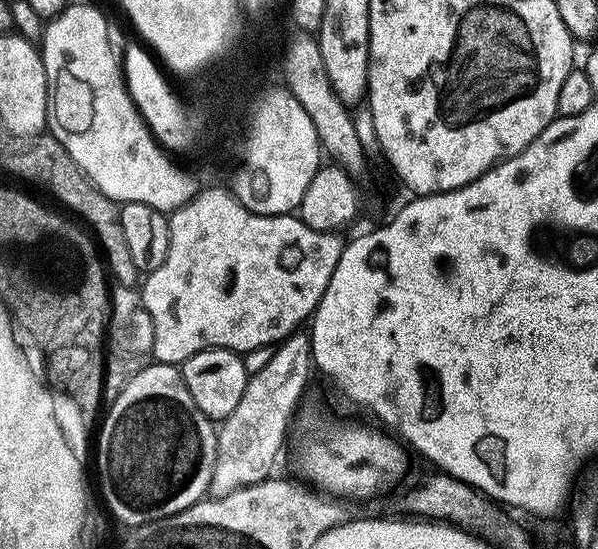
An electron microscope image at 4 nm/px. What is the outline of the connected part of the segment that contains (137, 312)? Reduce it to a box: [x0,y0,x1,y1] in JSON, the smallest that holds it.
[102,284,154,405]

